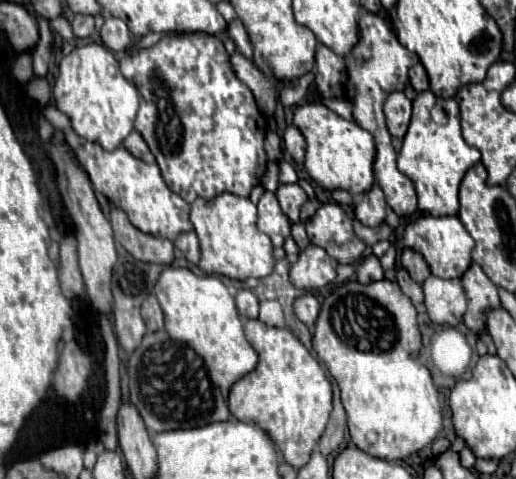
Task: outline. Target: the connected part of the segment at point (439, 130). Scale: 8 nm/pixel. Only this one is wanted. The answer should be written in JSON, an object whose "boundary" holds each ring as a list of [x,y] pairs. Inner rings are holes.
{"boundary":[[[430,90],[420,92],[412,102],[412,120],[408,132],[404,136],[400,154],[398,154],[398,168],[404,172],[416,188],[418,194],[418,210],[428,216],[456,216],[458,214],[458,186],[470,166],[480,162],[480,152],[468,146],[460,132],[460,112],[456,98],[440,98]],[[440,104],[446,114],[446,124],[436,124],[430,118],[430,110]]]}

